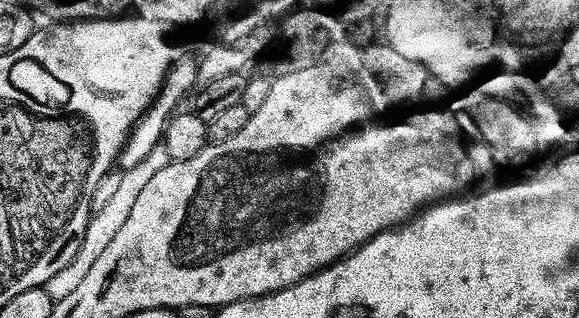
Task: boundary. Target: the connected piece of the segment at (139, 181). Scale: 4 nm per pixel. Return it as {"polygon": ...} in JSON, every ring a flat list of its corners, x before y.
{"polygon":[[164,146,155,147,147,158,143,158,137,166,124,170,120,173,121,181,113,188,113,193,106,198,103,206,101,205,90,216,87,230,84,232,83,242,80,244,79,252,75,258,63,270,59,270,55,277,48,280,45,287,48,293,51,294,53,300,59,301,67,298,83,282,84,275,88,270,91,270,92,263,96,261,103,254,107,243,114,238,119,227,123,226,127,217,131,214,131,209,135,206,135,198,139,198,139,194,143,191,143,186,147,186,147,181,152,178,154,174,159,174,159,170,163,170,163,166,169,164,169,154]]}

